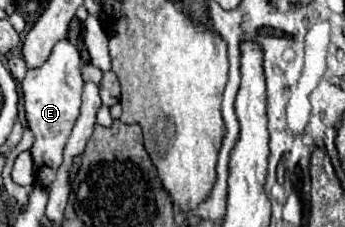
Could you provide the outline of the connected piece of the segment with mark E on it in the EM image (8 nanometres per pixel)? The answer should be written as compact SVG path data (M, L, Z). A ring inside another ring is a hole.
M67 39L59 41L53 47L49 59L41 67L27 71L25 79L21 81L21 89L25 99L27 127L35 137L31 147L31 157L35 165L35 183L43 189L49 189L57 169L63 163L63 149L69 139L69 133L79 117L81 89L83 89L79 51Z

